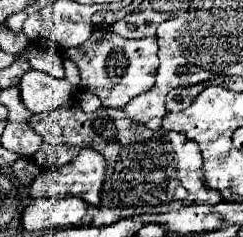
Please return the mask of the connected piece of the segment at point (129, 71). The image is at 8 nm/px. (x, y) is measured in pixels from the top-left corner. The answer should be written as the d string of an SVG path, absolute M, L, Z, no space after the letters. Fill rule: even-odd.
M102 29L92 33L86 43L86 53L80 49L68 49L66 57L78 63L82 73L82 89L98 95L104 107L124 107L132 97L154 85L154 75L158 69L158 43L156 37L124 39L110 29Z

